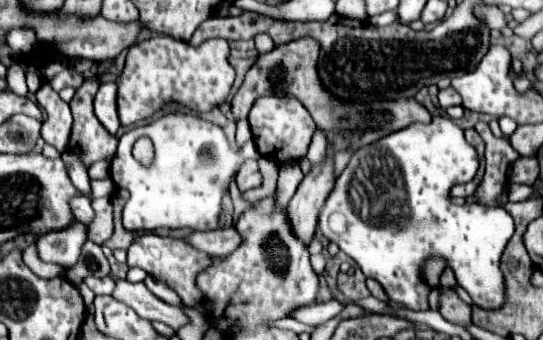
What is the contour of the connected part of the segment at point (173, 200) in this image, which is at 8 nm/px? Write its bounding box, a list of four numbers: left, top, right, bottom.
[111,114,259,232]

